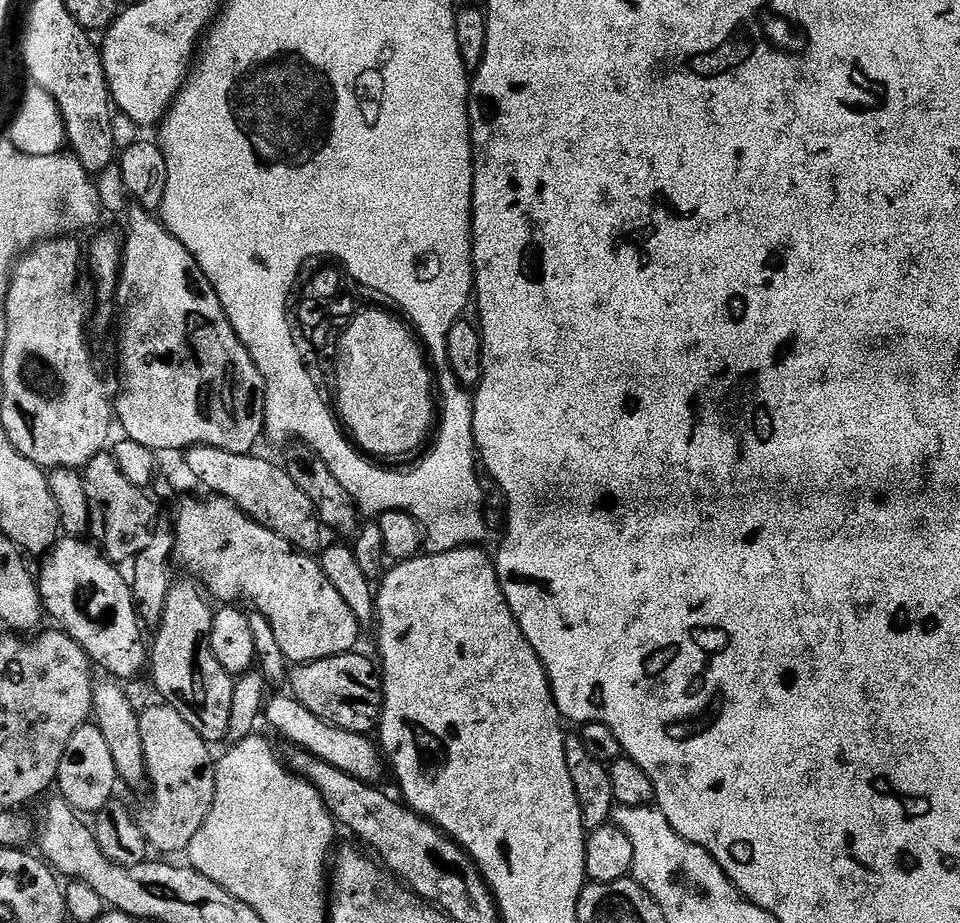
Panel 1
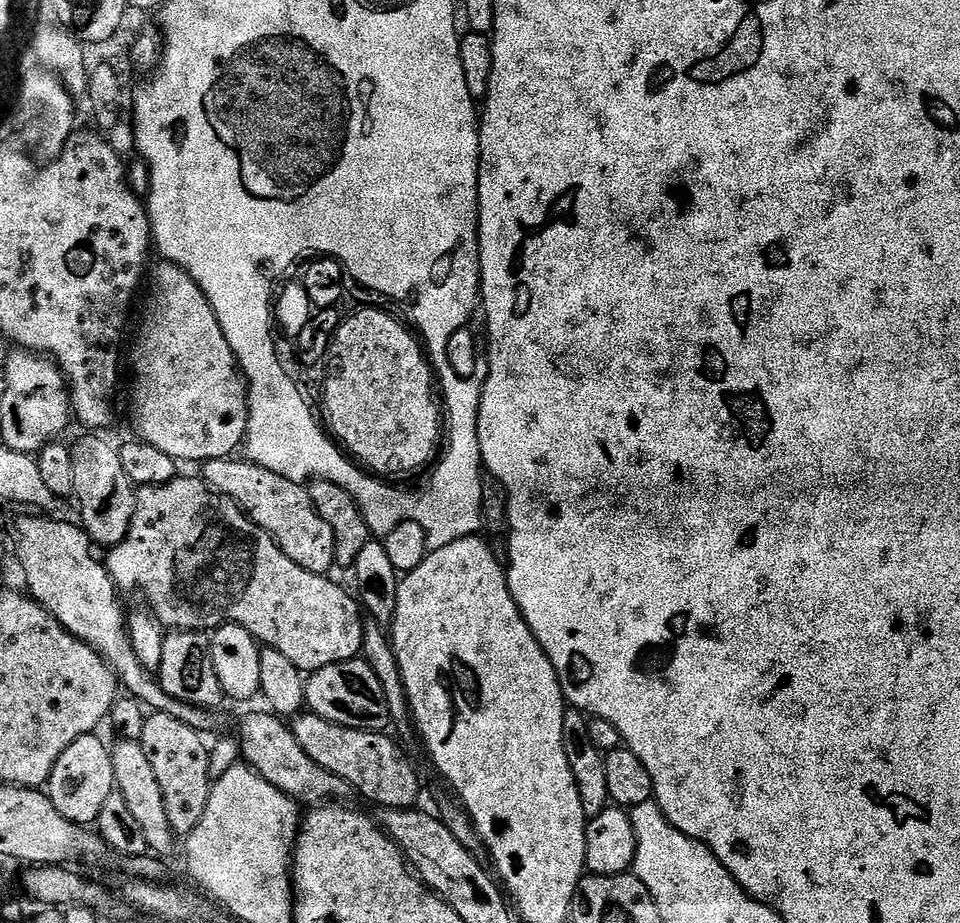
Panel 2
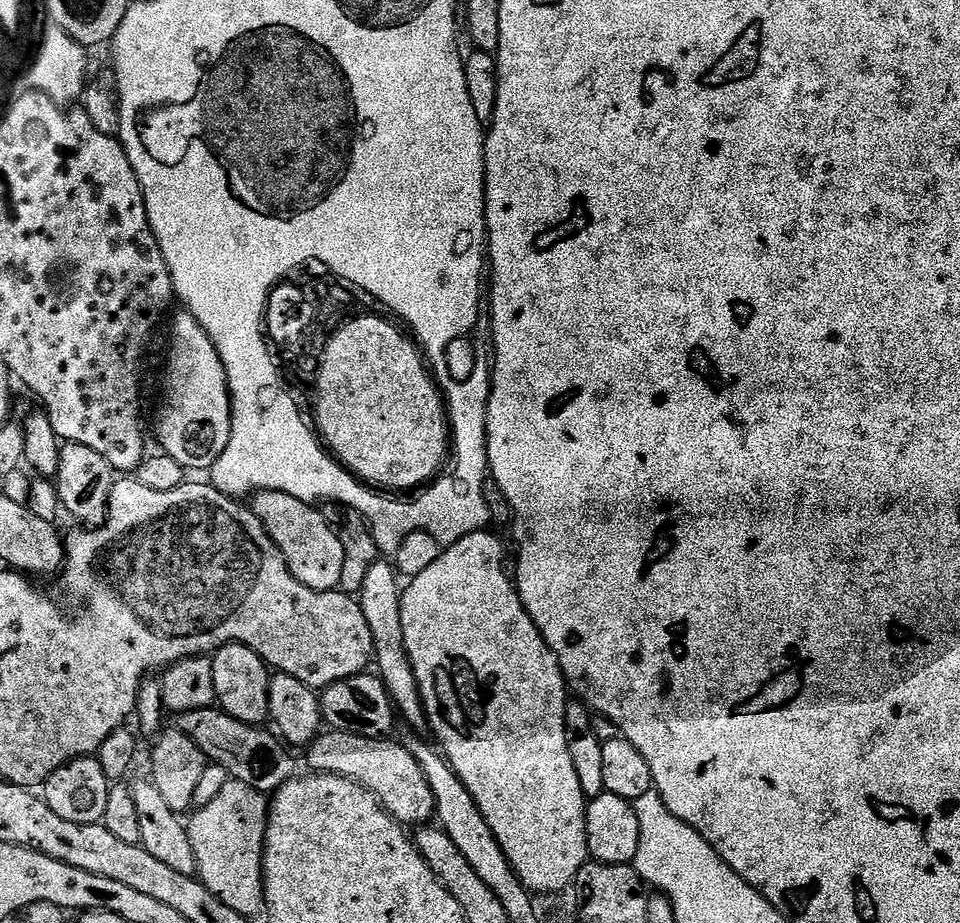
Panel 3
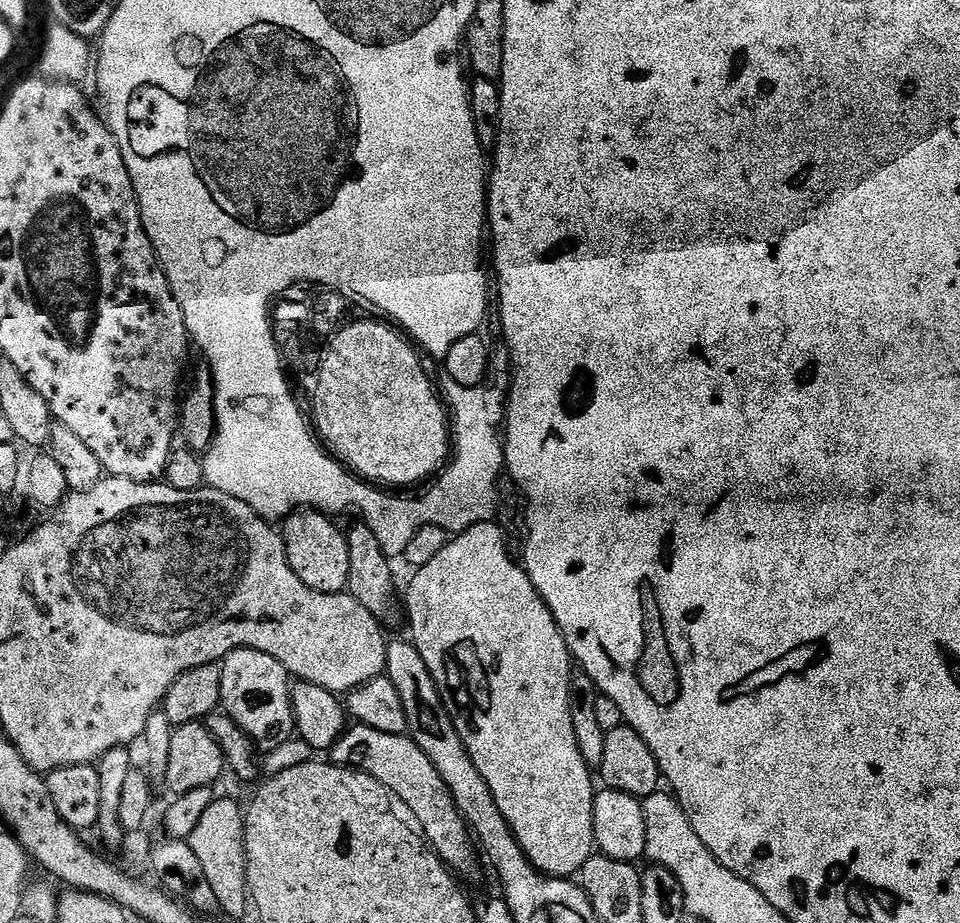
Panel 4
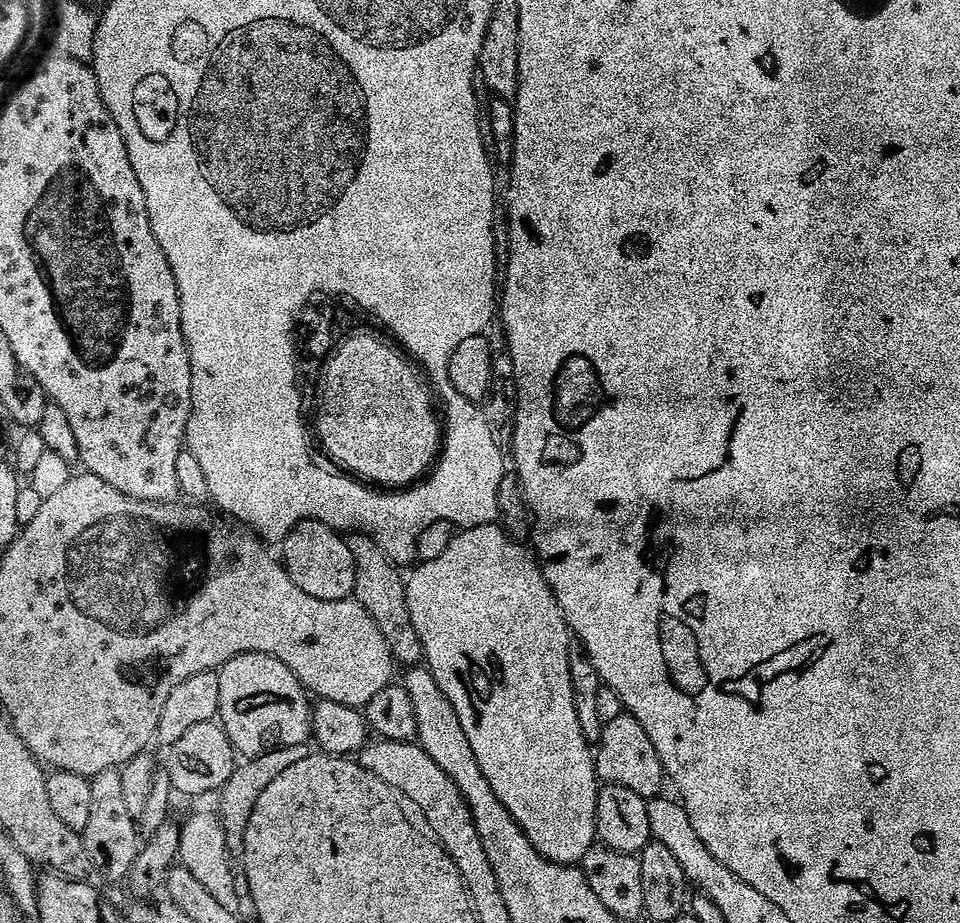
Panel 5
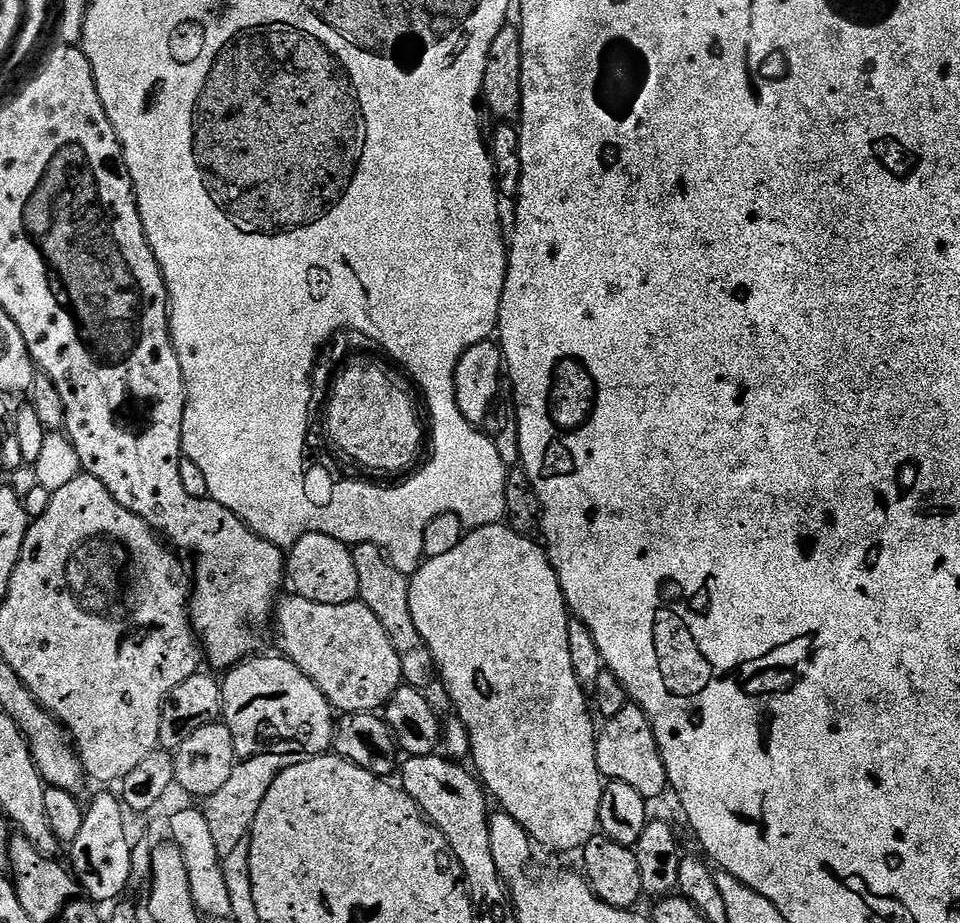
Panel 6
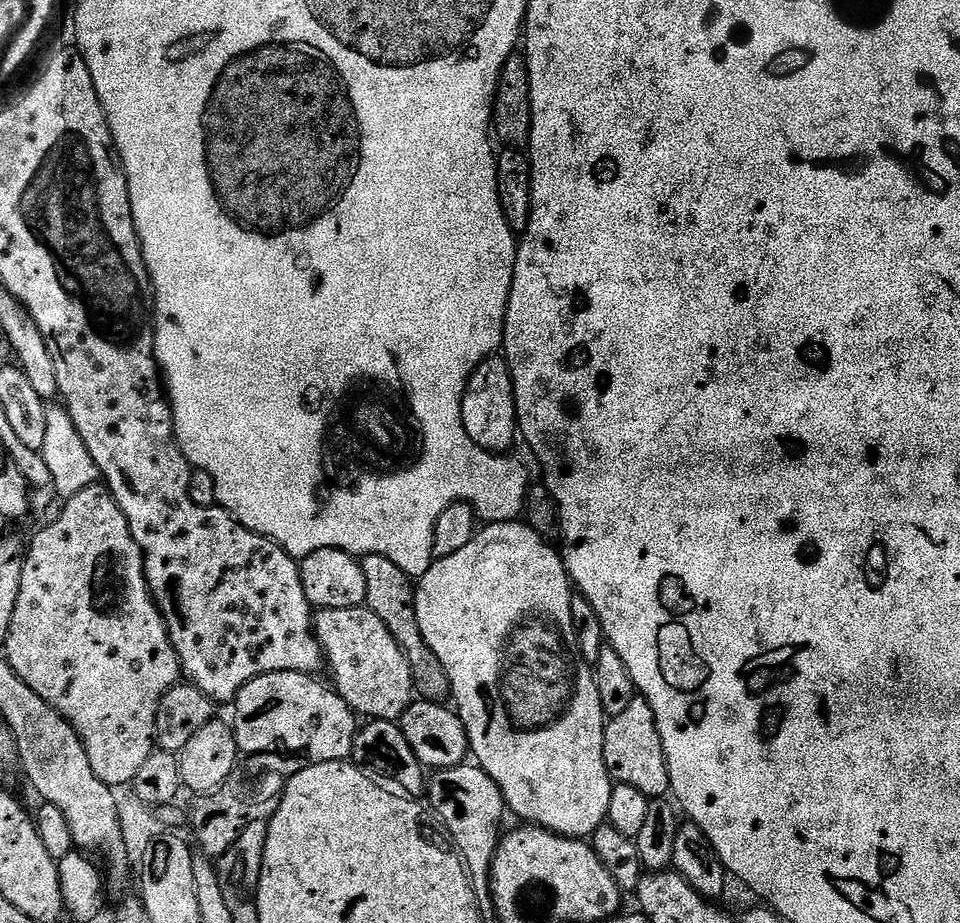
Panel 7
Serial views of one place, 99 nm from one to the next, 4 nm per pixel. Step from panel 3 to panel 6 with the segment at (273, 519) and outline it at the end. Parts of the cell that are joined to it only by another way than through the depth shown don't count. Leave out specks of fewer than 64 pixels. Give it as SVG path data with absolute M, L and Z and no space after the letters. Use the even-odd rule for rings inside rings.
M308 532L298 538L298 542L293 544L286 552L286 576L294 587L295 595L306 598L310 602L322 602L323 604L345 604L351 600L357 599L360 595L358 590L358 570L354 570L354 558L352 557L352 548L344 541L318 534L317 532Z

